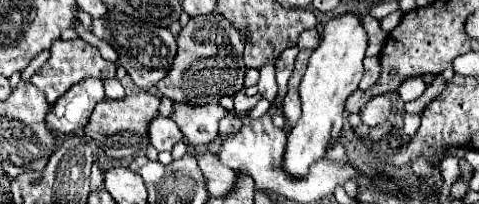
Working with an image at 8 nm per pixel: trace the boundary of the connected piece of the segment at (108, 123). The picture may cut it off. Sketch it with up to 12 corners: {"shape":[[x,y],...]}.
{"shape":[[139,91],[103,99],[85,137],[109,157],[149,145],[159,97]]}

